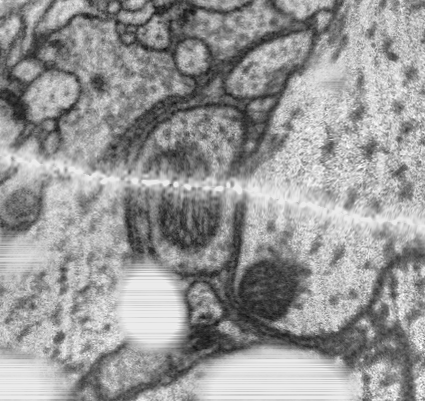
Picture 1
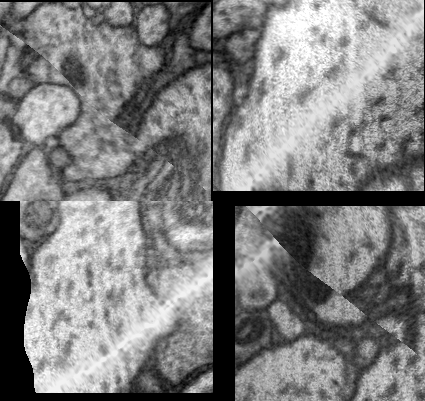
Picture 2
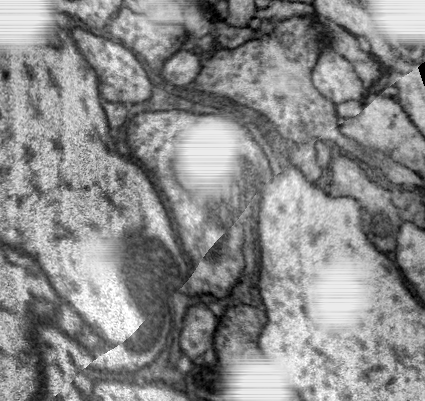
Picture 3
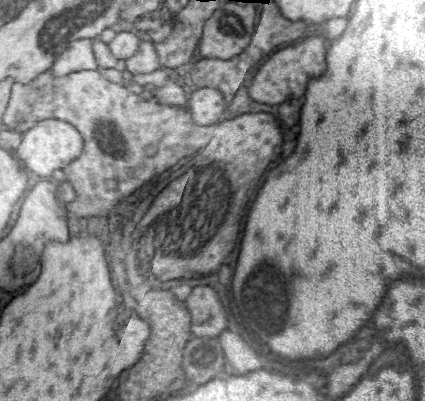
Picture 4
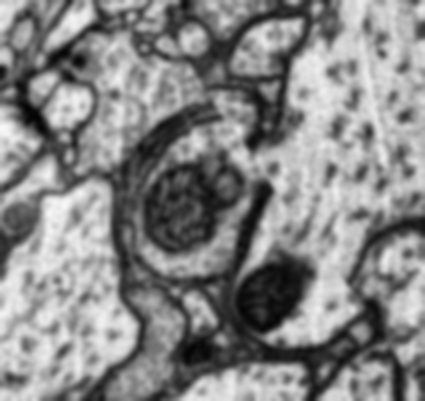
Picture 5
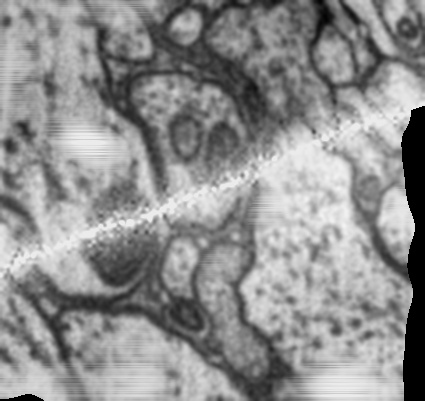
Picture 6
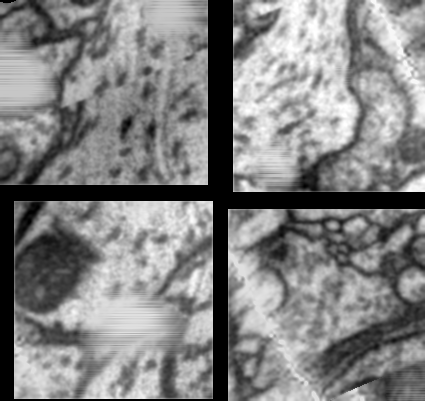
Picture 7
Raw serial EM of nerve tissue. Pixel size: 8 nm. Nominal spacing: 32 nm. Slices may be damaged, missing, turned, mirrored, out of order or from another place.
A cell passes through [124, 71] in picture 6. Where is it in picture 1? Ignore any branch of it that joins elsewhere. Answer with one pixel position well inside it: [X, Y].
[259, 109]

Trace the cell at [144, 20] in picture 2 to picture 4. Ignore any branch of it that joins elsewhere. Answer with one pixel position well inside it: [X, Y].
[207, 105]

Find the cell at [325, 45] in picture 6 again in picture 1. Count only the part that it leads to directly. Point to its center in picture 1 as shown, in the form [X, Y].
[53, 94]

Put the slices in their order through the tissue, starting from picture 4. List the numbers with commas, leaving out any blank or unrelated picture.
4, 2, 1, 5, 7, 3, 6

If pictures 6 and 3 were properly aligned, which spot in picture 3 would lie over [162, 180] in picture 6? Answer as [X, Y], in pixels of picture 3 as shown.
[171, 219]

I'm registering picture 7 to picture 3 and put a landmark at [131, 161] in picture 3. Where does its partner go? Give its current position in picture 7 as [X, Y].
[59, 150]

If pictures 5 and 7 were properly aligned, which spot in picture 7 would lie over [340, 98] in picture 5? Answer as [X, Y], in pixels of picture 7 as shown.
[130, 100]

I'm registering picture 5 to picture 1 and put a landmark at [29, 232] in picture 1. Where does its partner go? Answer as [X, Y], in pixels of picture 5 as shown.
[27, 242]

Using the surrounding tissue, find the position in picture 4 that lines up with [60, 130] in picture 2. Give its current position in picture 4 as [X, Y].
[64, 164]

